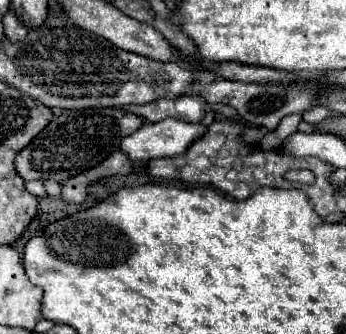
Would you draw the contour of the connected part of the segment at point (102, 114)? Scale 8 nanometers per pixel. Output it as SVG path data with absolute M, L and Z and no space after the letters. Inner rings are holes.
M120 108L64 110L56 114L48 126L16 156L16 172L24 180L56 180L64 184L68 178L100 164L108 154L120 148L120 138L130 136L142 124L132 112Z

